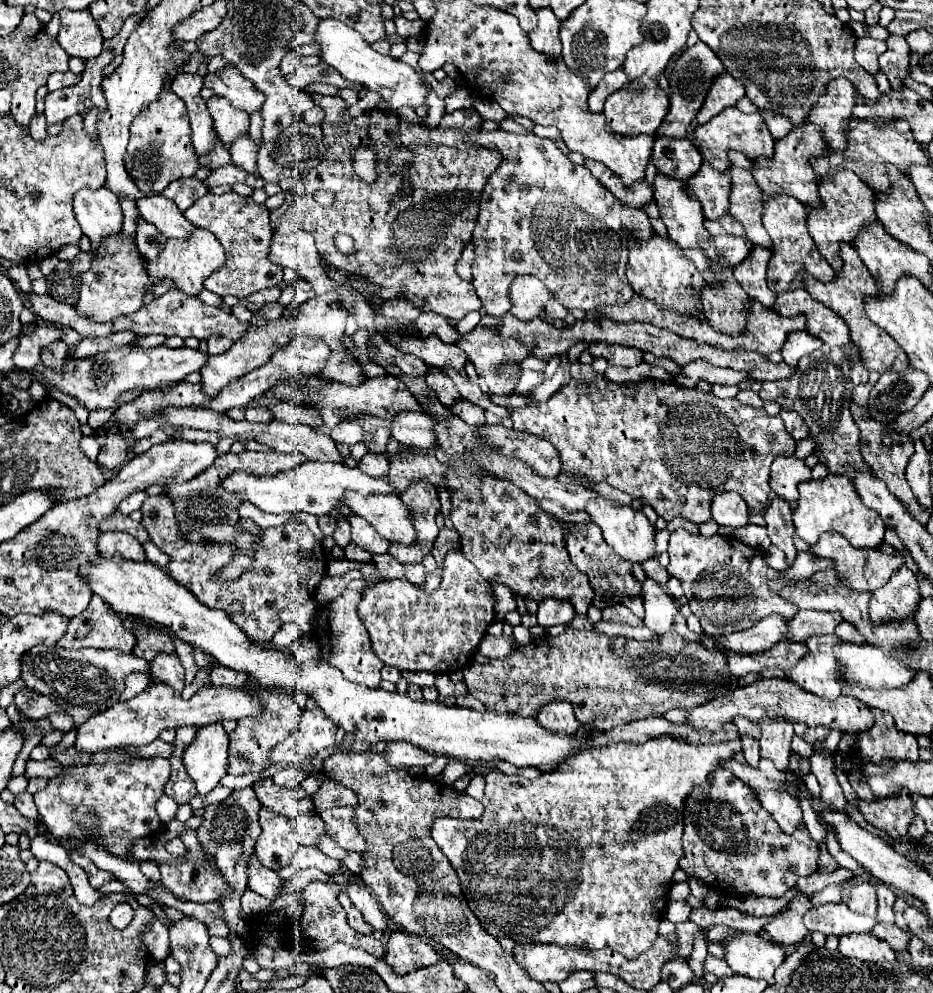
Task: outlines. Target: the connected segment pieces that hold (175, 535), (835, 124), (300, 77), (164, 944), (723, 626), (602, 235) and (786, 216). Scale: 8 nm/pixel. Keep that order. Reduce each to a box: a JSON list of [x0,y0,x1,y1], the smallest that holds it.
[[142,494,326,644],[808,78,858,148],[286,62,358,90],[142,918,170,962],[668,528,840,636],[466,130,654,317],[762,196,836,294]]

